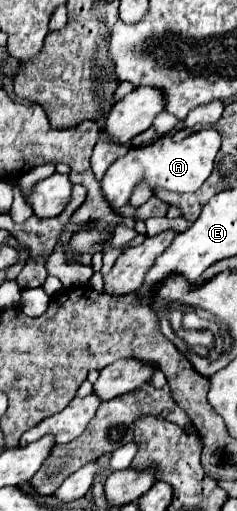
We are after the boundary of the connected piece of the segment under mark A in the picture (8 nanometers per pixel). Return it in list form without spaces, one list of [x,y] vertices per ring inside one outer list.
[[[211,126],[196,132],[194,136],[190,136],[184,142],[174,142],[170,136],[162,136],[150,146],[130,148],[128,154],[120,156],[106,170],[106,174],[102,178],[102,190],[106,194],[108,204],[114,210],[120,210],[122,206],[128,206],[134,188],[142,182],[146,182],[150,186],[150,190],[164,188],[164,190],[170,190],[170,192],[196,192],[206,182],[206,178],[210,176],[210,172],[214,168],[215,158],[219,151],[214,137],[221,136]]]

